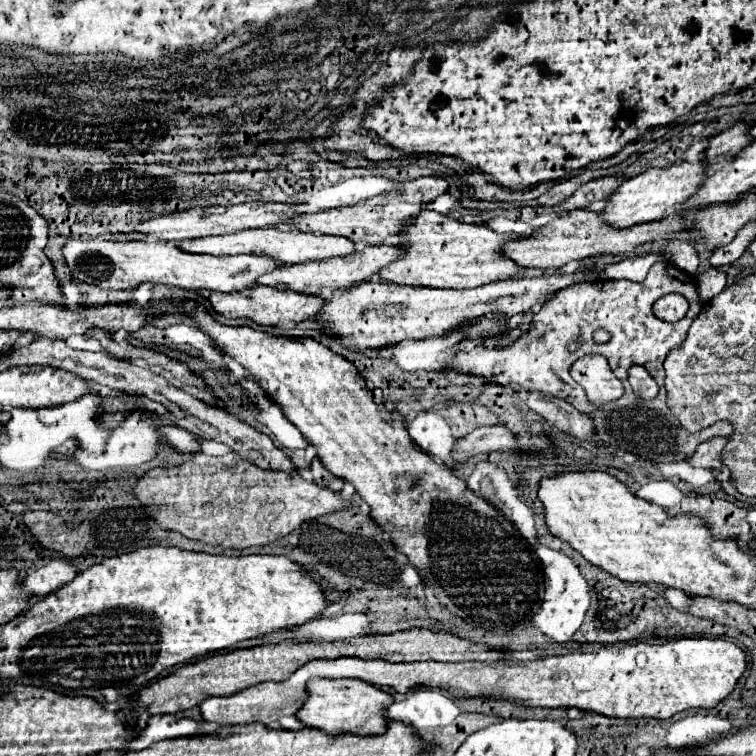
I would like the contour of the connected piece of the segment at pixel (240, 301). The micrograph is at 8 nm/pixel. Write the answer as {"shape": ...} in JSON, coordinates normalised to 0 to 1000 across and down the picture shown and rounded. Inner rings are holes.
{"shape":[[[333,378],[325,384],[315,386],[275,386],[275,384],[262,384],[262,392],[272,394],[283,413],[299,418],[299,421],[331,421],[339,429],[347,431],[362,431],[368,423],[389,423],[389,426],[405,426],[415,423],[423,407],[429,405],[429,397],[421,392],[402,392],[394,386],[381,386],[381,384],[365,384],[357,378]]]}

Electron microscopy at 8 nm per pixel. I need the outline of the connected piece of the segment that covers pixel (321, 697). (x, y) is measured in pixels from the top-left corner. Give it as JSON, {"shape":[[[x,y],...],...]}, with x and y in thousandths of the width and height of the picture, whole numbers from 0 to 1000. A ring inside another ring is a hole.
{"shape":[[[410,897],[405,905],[407,923],[399,937],[392,942],[392,950],[418,966],[429,966],[437,974],[450,971],[471,971],[471,974],[497,974],[511,968],[508,952],[508,931],[519,929],[519,921],[505,915],[487,902],[476,902],[471,897]]]}

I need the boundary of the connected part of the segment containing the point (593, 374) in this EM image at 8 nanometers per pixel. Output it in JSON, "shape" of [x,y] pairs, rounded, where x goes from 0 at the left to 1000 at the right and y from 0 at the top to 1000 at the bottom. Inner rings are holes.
{"shape":[[[791,468],[770,471],[757,484],[759,503],[770,508],[783,534],[802,534],[825,521],[823,505],[810,495],[804,476]]]}

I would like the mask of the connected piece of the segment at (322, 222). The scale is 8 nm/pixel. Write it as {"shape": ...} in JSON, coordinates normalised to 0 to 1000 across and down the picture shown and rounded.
{"shape":[[[561,233],[542,241],[532,241],[529,246],[505,254],[503,259],[495,259],[489,265],[466,270],[466,272],[450,272],[437,275],[415,283],[397,283],[386,291],[381,291],[384,299],[399,304],[399,307],[421,307],[421,310],[442,310],[455,312],[460,317],[484,317],[492,325],[495,323],[526,323],[529,320],[529,302],[532,294],[556,280],[566,267],[571,267],[577,259],[587,257],[593,251],[593,243],[587,235],[579,233]]]}

